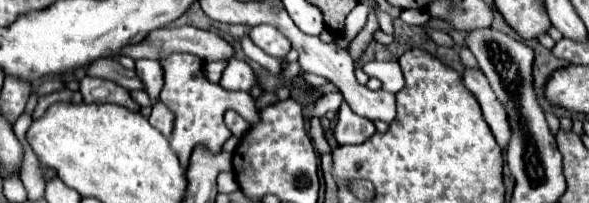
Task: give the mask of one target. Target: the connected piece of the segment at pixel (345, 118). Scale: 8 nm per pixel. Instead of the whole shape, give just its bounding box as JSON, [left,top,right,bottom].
[333,104,375,144]

